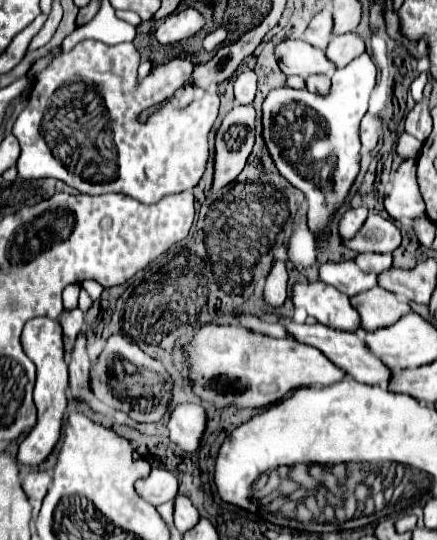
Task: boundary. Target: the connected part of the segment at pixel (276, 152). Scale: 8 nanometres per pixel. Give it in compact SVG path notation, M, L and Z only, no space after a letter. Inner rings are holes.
M361 54L359 58L355 58L351 64L347 64L345 68L337 70L331 76L331 88L327 94L319 94L319 92L307 92L307 90L293 90L293 88L277 88L273 90L273 106L283 106L289 104L291 100L295 102L303 102L305 106L311 106L317 116L325 122L325 134L323 138L317 138L315 142L309 144L309 160L313 160L315 168L297 168L295 164L289 164L283 154L281 148L273 142L273 130L271 130L271 120L269 116L263 116L263 140L265 146L269 150L269 156L273 158L279 174L291 182L291 186L299 188L309 202L309 228L313 232L319 234L319 250L325 248L325 242L321 238L331 214L343 204L355 176L359 174L359 150L361 150L361 142L359 142L359 122L367 112L367 104L369 104L369 96L371 90L375 86L375 64L371 60L369 54Z

